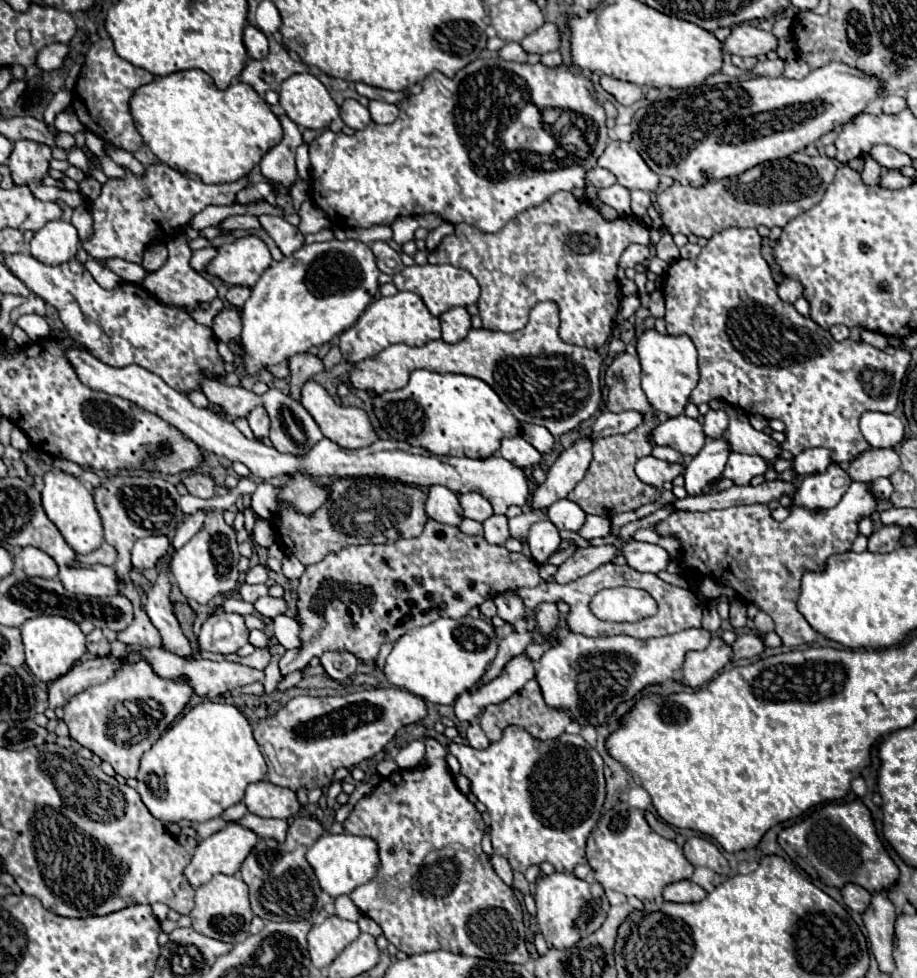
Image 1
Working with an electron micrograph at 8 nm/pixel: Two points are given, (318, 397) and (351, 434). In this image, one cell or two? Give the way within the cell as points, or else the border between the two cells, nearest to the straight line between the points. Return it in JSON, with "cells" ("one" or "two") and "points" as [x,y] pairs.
{"cells":"one","points":[[336,415]]}

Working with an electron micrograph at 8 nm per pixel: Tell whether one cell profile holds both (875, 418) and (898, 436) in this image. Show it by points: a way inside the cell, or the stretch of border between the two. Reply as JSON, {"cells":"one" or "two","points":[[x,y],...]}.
{"cells":"one","points":[[891,433]]}

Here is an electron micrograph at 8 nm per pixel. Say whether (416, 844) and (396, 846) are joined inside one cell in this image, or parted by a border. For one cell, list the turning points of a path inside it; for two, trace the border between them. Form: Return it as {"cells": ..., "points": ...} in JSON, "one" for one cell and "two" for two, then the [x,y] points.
{"cells":"one","points":[[406,846]]}

